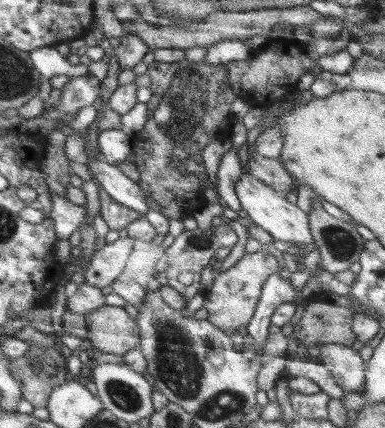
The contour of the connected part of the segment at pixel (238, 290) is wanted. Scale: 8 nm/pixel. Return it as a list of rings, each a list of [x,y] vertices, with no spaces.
[[[263,250],[252,254],[245,253],[243,257],[228,270],[215,274],[215,280],[210,290],[203,293],[203,307],[208,311],[207,320],[219,327],[229,338],[238,334],[240,327],[247,327],[264,283],[270,275],[280,271],[282,260],[275,252]]]

